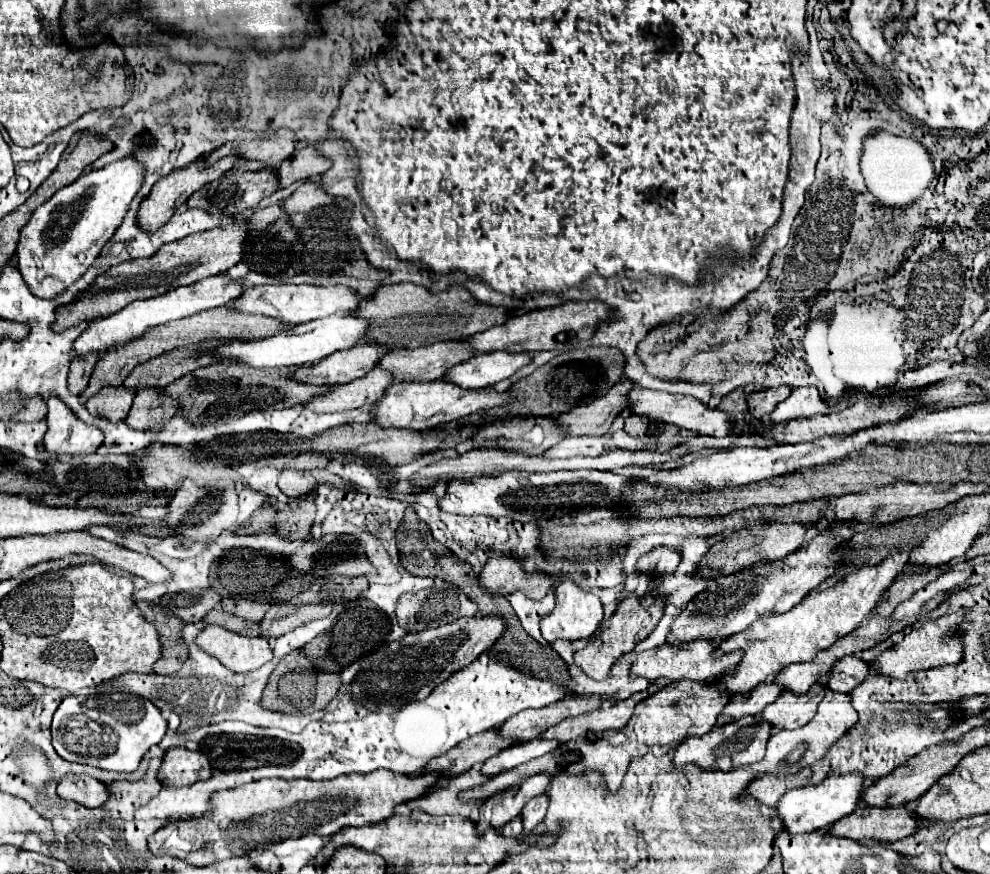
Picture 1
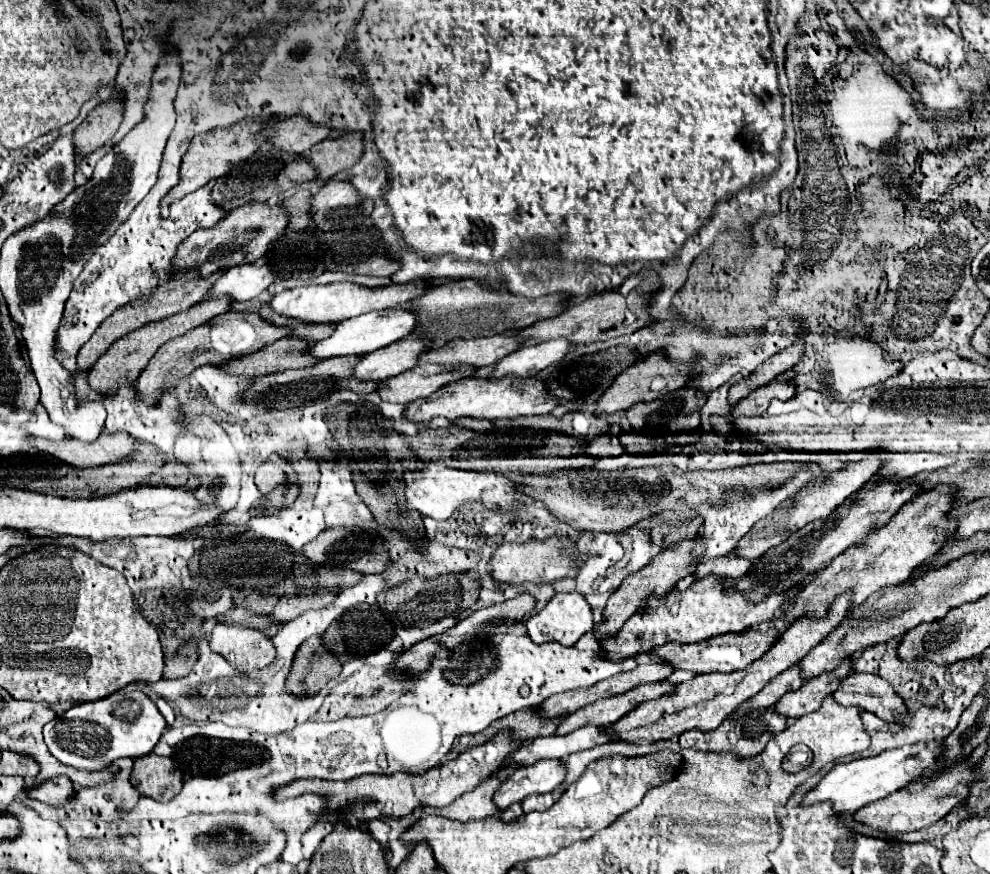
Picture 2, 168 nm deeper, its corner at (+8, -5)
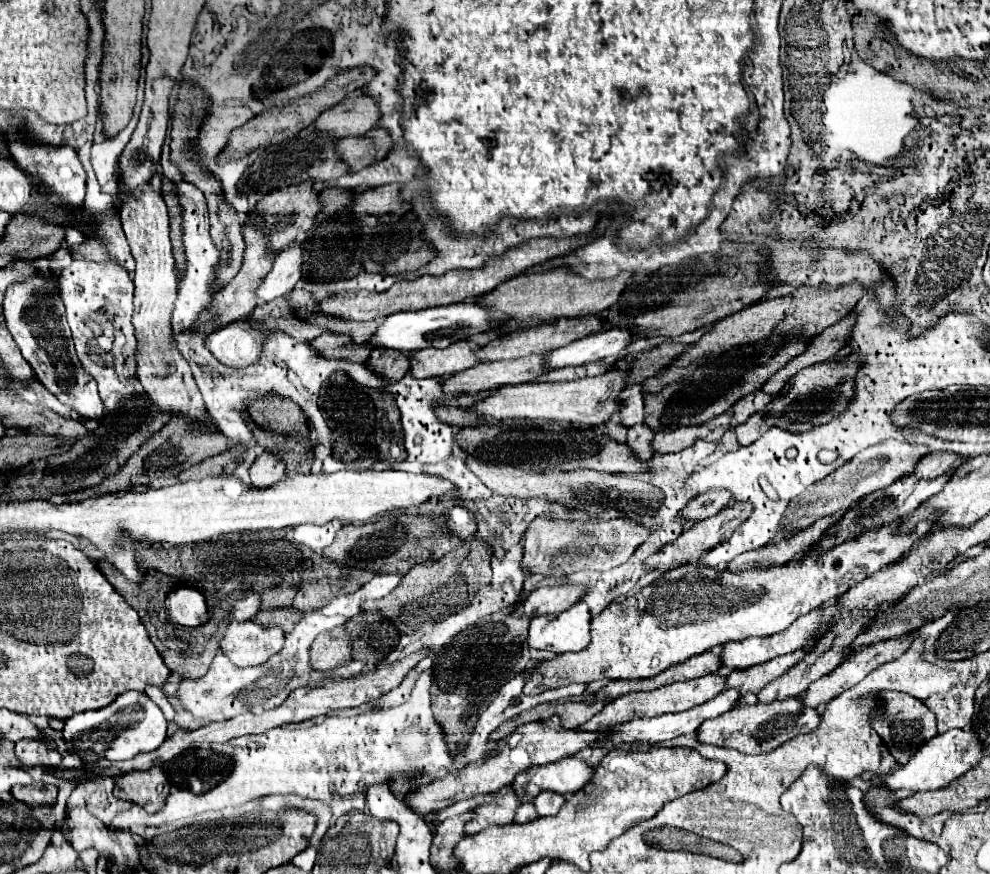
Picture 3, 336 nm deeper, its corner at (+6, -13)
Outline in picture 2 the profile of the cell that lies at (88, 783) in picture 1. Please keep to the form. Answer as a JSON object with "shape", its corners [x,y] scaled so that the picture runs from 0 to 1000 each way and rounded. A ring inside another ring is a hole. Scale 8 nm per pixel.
{"shape":[[[57,889],[57,891],[48,891],[46,896],[42,896],[38,903],[30,905],[30,912],[48,919],[48,921],[65,921],[69,916],[73,916],[77,910],[75,898],[69,889]]]}

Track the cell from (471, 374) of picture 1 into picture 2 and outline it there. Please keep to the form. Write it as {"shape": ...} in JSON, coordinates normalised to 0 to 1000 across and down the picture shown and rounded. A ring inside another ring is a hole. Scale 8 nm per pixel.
{"shape":[[[560,388],[552,392],[533,392],[525,397],[525,402],[519,402],[517,406],[511,406],[509,411],[505,411],[505,415],[499,415],[491,434],[505,434],[509,429],[539,431],[549,420],[566,413],[576,397],[578,392],[574,392],[572,388]]]}

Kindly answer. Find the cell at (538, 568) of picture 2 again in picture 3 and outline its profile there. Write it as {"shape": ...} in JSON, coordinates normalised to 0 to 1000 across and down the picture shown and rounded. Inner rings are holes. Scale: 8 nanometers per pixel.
{"shape":[[[545,589],[541,592],[531,610],[529,610],[529,640],[527,651],[533,656],[547,656],[558,660],[572,660],[586,651],[598,653],[614,653],[628,644],[632,644],[638,633],[651,621],[657,612],[657,605],[638,596],[638,594],[616,594],[616,596],[576,596],[576,594],[562,594],[560,589]],[[626,621],[634,621],[634,630],[626,630]]]}

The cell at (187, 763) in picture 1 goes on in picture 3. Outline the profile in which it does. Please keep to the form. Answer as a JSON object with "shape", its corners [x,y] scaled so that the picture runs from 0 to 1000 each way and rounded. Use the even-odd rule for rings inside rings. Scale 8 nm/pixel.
{"shape":[[[162,878],[125,884],[115,891],[115,912],[137,919],[149,930],[158,930],[166,923],[170,905],[172,896]]]}

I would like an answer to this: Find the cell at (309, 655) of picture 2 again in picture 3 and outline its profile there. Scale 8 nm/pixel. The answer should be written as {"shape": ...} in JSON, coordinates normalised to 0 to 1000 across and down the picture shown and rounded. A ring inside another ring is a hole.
{"shape":[[[347,717],[323,724],[313,743],[313,759],[321,768],[333,768],[356,754],[356,729]]]}

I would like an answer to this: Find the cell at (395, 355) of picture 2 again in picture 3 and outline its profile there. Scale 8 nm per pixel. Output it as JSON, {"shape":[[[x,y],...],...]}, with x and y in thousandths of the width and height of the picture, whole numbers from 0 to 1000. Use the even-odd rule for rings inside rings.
{"shape":[[[465,390],[451,399],[426,399],[416,402],[414,424],[418,431],[440,431],[440,429],[459,429],[469,422],[475,422],[487,411],[483,411],[485,395],[477,390]]]}

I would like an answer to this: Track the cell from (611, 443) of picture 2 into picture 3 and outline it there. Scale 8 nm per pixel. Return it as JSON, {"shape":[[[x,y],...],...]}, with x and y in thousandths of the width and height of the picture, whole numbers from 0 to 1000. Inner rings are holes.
{"shape":[[[644,484],[644,486],[634,490],[632,508],[640,514],[640,518],[646,525],[657,527],[661,523],[659,505],[661,505],[661,493],[657,493],[657,489],[653,489],[653,484]]]}

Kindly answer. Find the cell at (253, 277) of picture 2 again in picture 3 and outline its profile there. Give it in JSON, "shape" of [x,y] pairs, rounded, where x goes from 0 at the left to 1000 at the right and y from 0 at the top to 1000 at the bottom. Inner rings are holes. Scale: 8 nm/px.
{"shape":[[[293,280],[291,285],[283,287],[279,292],[275,310],[265,319],[259,333],[261,344],[275,344],[279,340],[293,335],[305,317],[305,303],[307,303],[305,280]]]}

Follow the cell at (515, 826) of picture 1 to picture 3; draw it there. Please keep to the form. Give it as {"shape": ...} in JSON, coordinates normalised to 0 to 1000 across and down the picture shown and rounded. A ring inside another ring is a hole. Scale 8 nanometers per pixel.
{"shape":[[[529,919],[529,921],[523,923],[519,939],[521,939],[521,942],[535,942],[535,939],[539,939],[541,935],[543,935],[541,923],[539,923],[537,919]]]}

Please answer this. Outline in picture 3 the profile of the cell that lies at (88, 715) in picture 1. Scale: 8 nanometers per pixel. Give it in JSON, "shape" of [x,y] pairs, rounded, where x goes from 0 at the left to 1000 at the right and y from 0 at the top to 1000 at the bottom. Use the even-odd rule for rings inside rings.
{"shape":[[[149,784],[147,795],[141,791],[127,791],[119,795],[119,800],[111,804],[111,809],[99,814],[99,823],[97,814],[79,816],[67,823],[65,841],[75,841],[73,859],[77,859],[83,866],[83,871],[97,871],[97,868],[123,871],[123,868],[133,868],[139,862],[149,862],[160,857],[168,846],[168,824],[172,827],[176,824],[176,819],[176,809],[166,795],[164,786]],[[156,802],[162,802],[162,809]]]}

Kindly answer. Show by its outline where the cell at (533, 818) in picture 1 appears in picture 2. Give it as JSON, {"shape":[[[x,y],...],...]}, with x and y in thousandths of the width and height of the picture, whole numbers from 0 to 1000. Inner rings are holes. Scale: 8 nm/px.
{"shape":[[[560,907],[554,910],[533,910],[533,914],[527,916],[527,928],[537,930],[537,928],[554,928],[560,921]]]}

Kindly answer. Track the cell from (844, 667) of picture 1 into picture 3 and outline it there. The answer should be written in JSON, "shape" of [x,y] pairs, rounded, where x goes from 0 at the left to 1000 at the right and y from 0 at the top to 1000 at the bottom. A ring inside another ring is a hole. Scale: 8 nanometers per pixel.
{"shape":[[[895,791],[893,800],[895,800],[895,816],[887,818],[881,825],[881,830],[883,830],[885,839],[891,843],[899,864],[905,868],[907,875],[911,875],[911,873],[919,871],[919,864],[923,864],[923,859],[927,859],[927,855],[931,855],[931,850],[935,850],[943,841],[947,841],[945,818],[929,800],[925,800],[921,795],[915,795],[915,793]],[[913,825],[923,825],[923,827],[913,827]]]}

